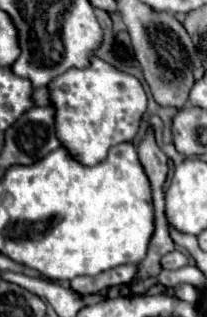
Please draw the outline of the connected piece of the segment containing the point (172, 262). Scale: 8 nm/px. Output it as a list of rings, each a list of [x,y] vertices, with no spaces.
[[[173,250],[161,258],[161,268],[165,268],[165,270],[177,270],[183,266],[187,266],[187,256],[181,252]]]

